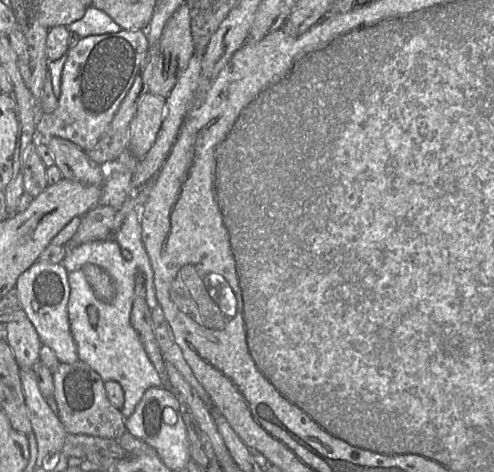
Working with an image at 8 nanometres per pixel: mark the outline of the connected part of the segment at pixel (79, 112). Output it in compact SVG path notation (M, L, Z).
M124 30L91 35L68 50L61 75L58 107L52 113L40 113L35 125L36 138L51 136L69 140L88 152L106 131L138 74L149 50L146 30Z

